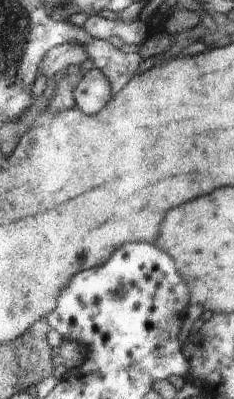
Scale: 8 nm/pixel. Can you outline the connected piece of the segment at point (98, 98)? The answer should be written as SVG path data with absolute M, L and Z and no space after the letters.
M86 66L82 80L73 89L75 107L86 115L96 115L113 96L111 83L100 69Z

